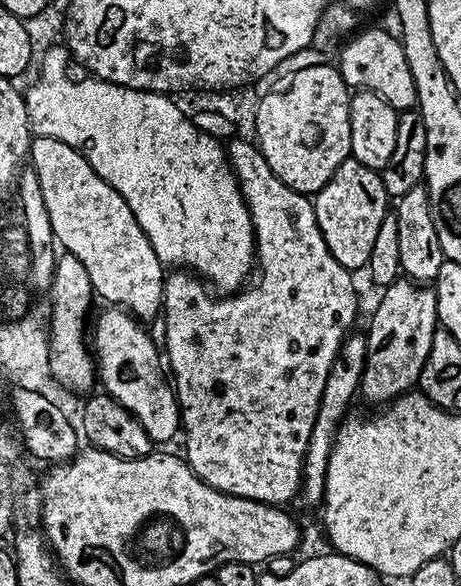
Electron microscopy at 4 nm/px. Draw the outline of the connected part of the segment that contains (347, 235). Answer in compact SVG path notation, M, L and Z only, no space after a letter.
M351 156L335 168L335 176L327 180L325 187L312 199L312 204L319 232L331 256L350 272L357 272L360 266L361 269L368 267L379 224L383 224L383 216L391 206L391 197L384 190L380 173L367 168L367 164L359 164L359 160Z

